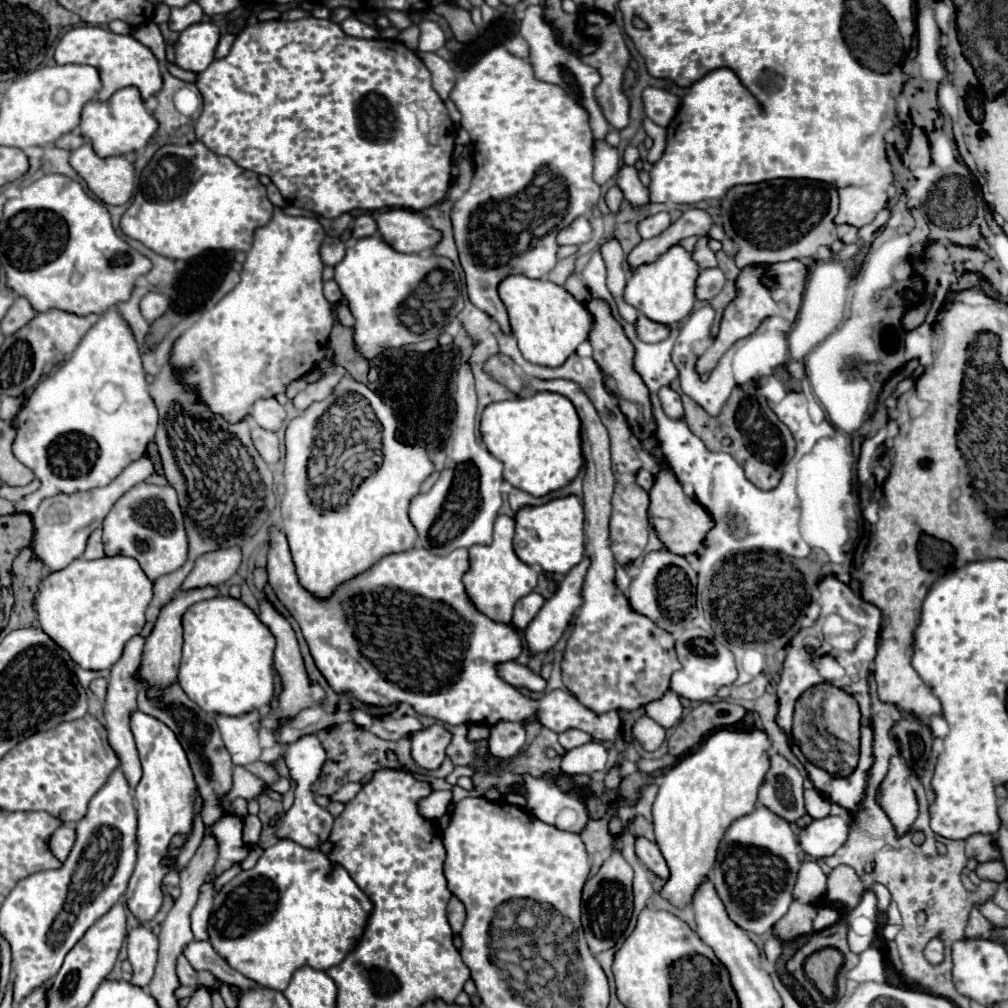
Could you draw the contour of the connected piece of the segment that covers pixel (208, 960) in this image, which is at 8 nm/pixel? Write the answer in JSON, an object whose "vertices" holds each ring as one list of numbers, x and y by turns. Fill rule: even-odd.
{"vertices":[[192,941,186,951,184,951,184,957,190,961,190,965,196,969,196,971,212,971,216,975,216,979,224,979,226,983,238,983,240,989,248,991,248,989,256,989,258,983,244,977,242,973,236,973,214,949,208,941]]}

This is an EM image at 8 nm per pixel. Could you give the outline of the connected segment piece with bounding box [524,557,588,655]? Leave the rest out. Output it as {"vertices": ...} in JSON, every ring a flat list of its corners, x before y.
{"vertices":[[584,557,560,583,554,597,544,601,538,615,530,621,524,631,530,653,536,655,540,651,552,649,568,627,570,617,582,605,582,581,588,571,588,557]]}

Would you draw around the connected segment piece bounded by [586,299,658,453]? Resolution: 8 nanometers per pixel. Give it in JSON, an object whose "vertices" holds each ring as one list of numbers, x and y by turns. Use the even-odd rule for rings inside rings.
{"vertices":[[590,299,588,301,588,311,594,315,594,327,590,333,590,343,594,347,594,361,600,365,600,369,604,371,604,375,608,379,614,381,616,387,616,397,620,401,620,409,622,413,628,417,634,435,640,439,642,447,652,453,652,449,658,445,652,431,654,431,654,419,652,419,652,409,650,409,650,397,648,397,648,389,642,381,642,377,634,371,632,361,634,361,634,347,628,341,628,337,624,335,624,329,620,327,620,323,612,317,608,303,600,301,600,299]]}

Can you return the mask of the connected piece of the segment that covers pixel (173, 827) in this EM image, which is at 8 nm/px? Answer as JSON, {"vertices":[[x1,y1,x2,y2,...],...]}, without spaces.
{"vertices":[[138,709,130,717,132,733,136,739,136,747,142,761,142,781,136,787,136,801,138,801,138,863,134,875,128,883,128,909,140,923,150,921,160,905,162,905,162,877,170,871,162,865,164,857,176,857,180,849,168,851,168,843,176,833,190,833,194,823,194,799,198,797,198,789,194,783,194,775,182,749,180,741,164,725,160,719,140,713]]}

